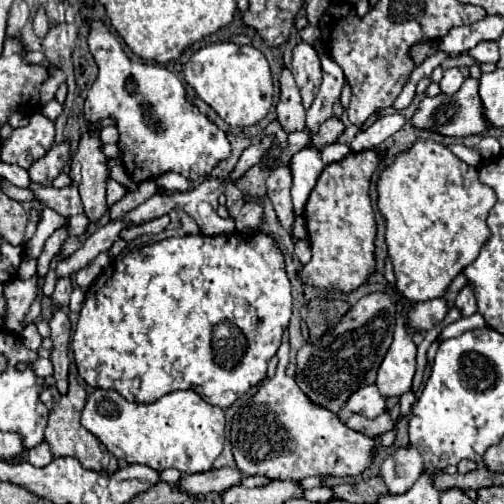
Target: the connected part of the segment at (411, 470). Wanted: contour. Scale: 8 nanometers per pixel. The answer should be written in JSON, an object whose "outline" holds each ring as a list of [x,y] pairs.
{"outline":[[[400,446],[380,466],[380,474],[386,480],[390,494],[404,494],[422,476],[422,472],[424,460],[414,446]]]}

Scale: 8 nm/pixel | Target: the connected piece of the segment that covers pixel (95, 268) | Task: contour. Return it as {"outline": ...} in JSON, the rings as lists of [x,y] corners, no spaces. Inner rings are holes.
{"outline":[[[108,254],[96,256],[86,268],[82,268],[82,270],[76,274],[76,286],[86,292],[88,286],[98,278],[98,274],[100,274],[108,264],[110,264],[110,256],[108,256]]]}

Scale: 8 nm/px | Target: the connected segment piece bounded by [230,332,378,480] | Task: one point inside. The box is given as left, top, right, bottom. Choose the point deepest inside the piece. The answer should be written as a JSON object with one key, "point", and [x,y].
{"point":[278,433]}

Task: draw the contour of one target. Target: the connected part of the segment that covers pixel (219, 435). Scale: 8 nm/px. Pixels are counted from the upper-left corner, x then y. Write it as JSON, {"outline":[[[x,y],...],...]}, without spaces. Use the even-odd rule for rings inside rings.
{"outline":[[[96,388],[82,410],[82,426],[90,430],[108,452],[112,452],[116,458],[126,460],[128,464],[146,464],[156,470],[176,468],[182,474],[194,474],[194,472],[208,472],[212,470],[212,462],[218,458],[220,448],[224,444],[224,410],[218,406],[212,406],[204,402],[196,392],[192,390],[178,390],[162,396],[154,404],[138,404],[128,402],[122,394],[116,390],[102,390]]]}

